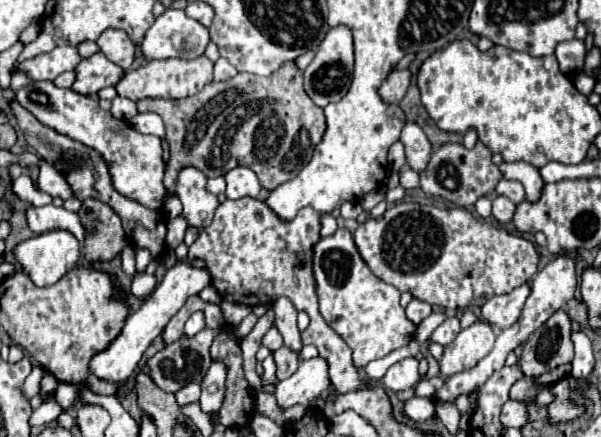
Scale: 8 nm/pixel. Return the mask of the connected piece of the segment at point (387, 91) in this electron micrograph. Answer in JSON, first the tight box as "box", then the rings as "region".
{"box":[378,71,410,103],"region":[[[392,71],[386,81],[378,87],[378,95],[386,103],[400,103],[410,85],[410,71]]]}

